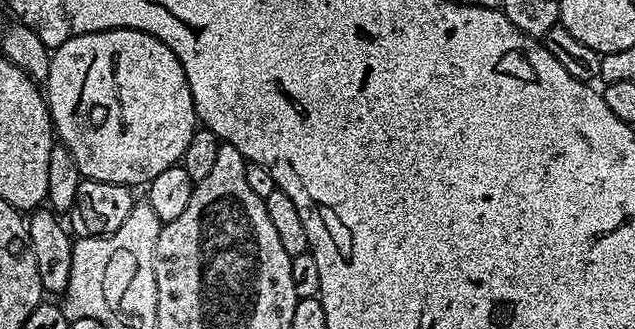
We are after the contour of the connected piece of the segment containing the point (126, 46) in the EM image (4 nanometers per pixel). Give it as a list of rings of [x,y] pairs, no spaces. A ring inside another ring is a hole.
[[[112,28],[106,32],[88,32],[71,38],[60,44],[58,48],[52,49],[49,57],[49,76],[43,82],[43,92],[47,97],[49,117],[53,119],[56,139],[70,152],[74,166],[86,180],[115,182],[130,186],[148,185],[149,181],[154,180],[159,174],[163,174],[163,170],[174,167],[180,161],[183,150],[187,150],[187,142],[191,142],[191,134],[196,132],[199,127],[189,79],[179,58],[163,41],[156,40],[151,34],[134,28]]]

